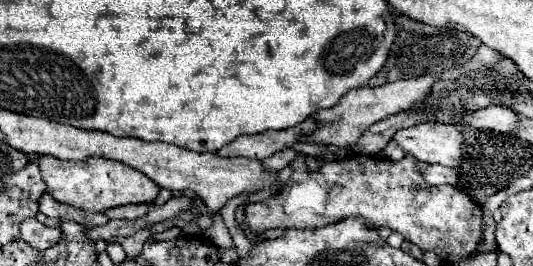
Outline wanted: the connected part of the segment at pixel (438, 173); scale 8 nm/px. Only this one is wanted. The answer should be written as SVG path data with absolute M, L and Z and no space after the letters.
M416 162L416 168L424 176L424 180L432 186L438 186L438 184L458 186L458 174L454 168L440 166L440 164L420 164L420 162Z

